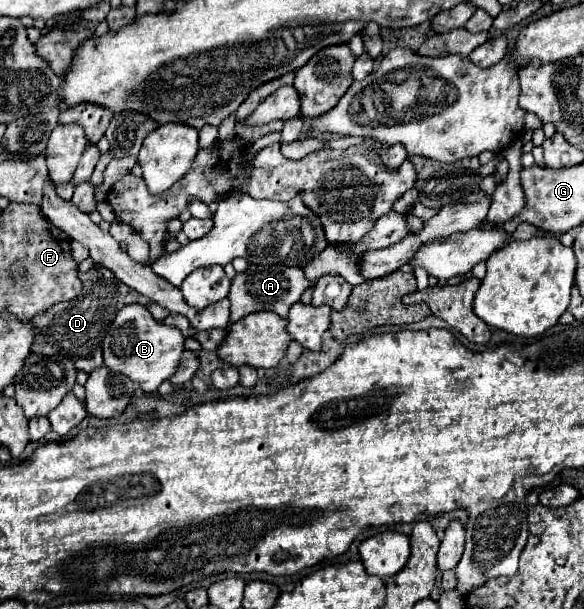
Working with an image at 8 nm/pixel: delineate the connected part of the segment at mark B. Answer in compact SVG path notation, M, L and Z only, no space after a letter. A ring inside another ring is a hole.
M143 304L123 306L109 332L103 338L103 360L105 366L113 372L119 372L135 382L139 382L143 392L157 392L163 380L169 380L179 368L183 346L183 334L163 322L157 322Z

